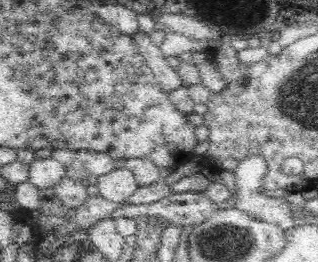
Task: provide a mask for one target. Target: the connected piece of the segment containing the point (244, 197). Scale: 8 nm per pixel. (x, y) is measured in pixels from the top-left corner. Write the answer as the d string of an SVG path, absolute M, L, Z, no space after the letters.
M259 155L245 157L233 164L236 200L229 204L244 210L253 218L280 226L284 231L297 222L289 203L281 194L267 195L261 188L261 178L267 172L267 165Z

